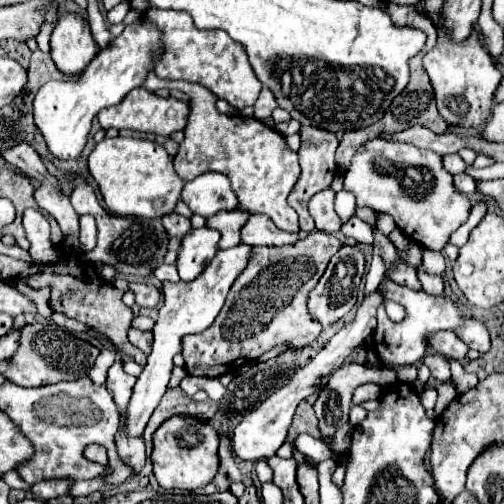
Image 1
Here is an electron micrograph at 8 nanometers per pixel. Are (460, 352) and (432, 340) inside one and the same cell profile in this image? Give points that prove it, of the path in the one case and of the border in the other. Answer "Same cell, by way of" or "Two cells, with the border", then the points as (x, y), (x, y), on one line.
Same cell, by way of (458, 353)

